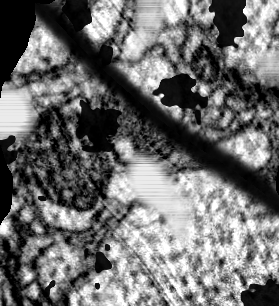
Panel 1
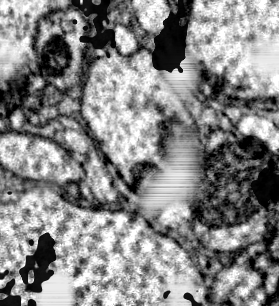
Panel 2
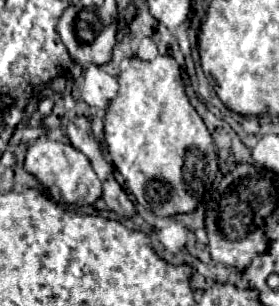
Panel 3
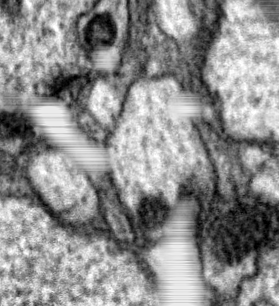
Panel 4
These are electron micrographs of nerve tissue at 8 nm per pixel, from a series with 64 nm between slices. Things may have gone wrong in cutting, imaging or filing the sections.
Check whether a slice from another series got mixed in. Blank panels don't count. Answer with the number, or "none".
none

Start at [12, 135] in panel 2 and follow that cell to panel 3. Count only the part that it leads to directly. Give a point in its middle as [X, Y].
[69, 176]

